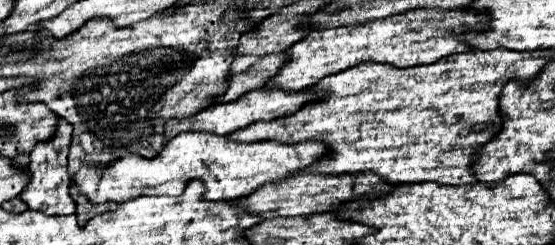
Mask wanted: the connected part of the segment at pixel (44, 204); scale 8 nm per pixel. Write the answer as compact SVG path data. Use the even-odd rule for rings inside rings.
M57 119L57 129L51 139L39 141L33 151L31 151L31 163L29 163L29 173L31 179L21 193L21 199L29 205L33 211L41 211L45 215L69 215L75 213L75 201L71 199L71 177L67 171L67 153L69 153L69 143L71 143L71 131L73 127L65 119Z

